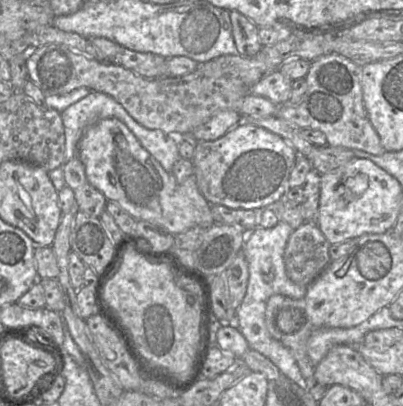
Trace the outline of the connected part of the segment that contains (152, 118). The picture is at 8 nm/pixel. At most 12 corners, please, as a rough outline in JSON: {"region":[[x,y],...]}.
{"region":[[46,44],[27,54],[45,96],[104,93],[140,125],[184,140],[237,111],[272,71],[223,55],[145,78]]}

